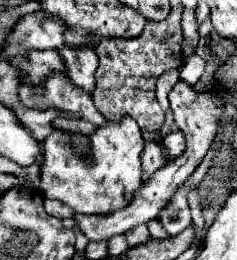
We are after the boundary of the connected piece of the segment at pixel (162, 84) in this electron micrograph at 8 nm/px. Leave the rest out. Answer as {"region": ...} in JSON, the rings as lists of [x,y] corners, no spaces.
{"region":[[[174,69],[171,71],[166,71],[159,77],[157,80],[157,89],[156,95],[157,100],[161,108],[163,109],[164,113],[167,113],[170,110],[170,104],[168,100],[168,93],[171,91],[173,86],[179,81],[178,70]]]}

